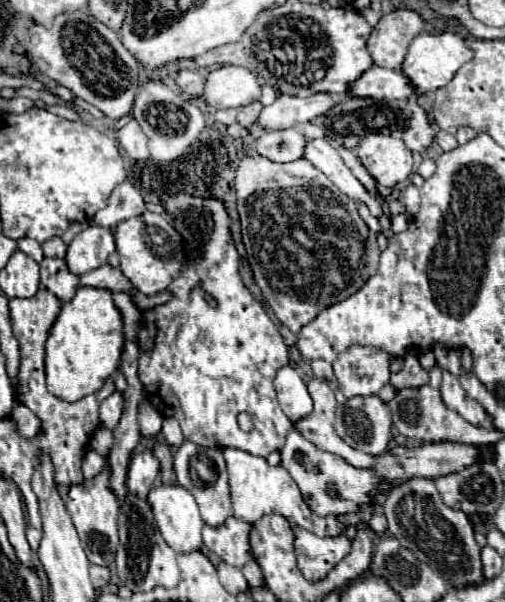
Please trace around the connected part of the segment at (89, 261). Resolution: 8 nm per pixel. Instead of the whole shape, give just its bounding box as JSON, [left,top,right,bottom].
[66,225,116,275]

